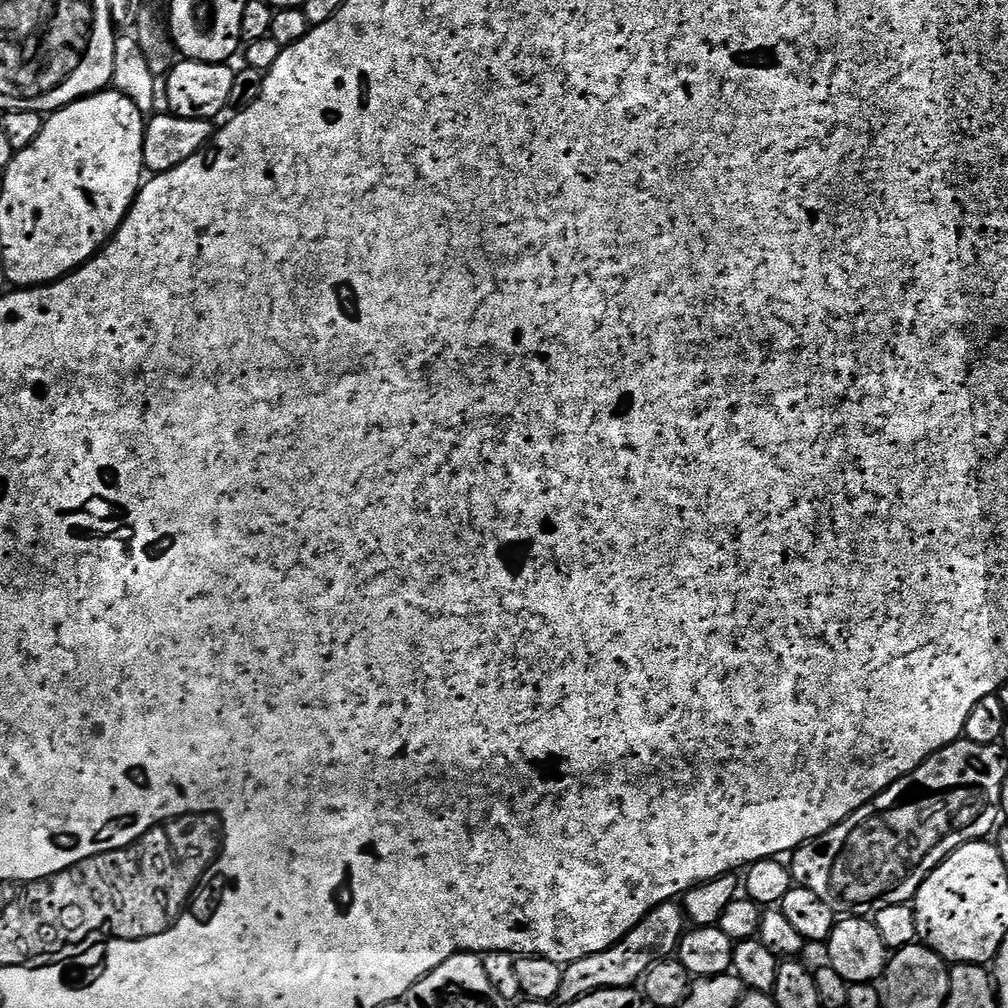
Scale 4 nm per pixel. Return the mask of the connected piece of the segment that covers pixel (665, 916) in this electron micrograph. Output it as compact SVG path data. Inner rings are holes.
M676 902L659 904L643 920L639 920L620 939L620 943L567 965L562 974L562 986L558 986L555 1003L567 1006L586 994L594 994L594 990L633 987L637 982L643 981L645 974L657 960L667 960L679 949L680 939L685 931L686 917L683 907Z

